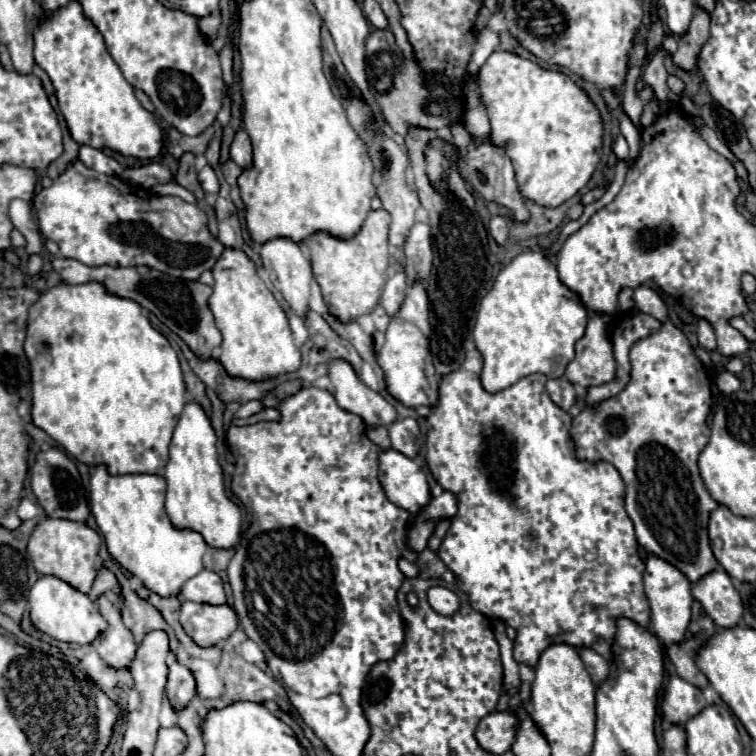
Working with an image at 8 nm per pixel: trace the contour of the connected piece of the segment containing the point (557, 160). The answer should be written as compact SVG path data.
M494 51L478 71L482 101L490 117L490 139L510 157L522 195L544 207L558 207L572 199L592 177L604 137L604 125L596 103L566 73L542 69L538 63L522 59L512 51Z

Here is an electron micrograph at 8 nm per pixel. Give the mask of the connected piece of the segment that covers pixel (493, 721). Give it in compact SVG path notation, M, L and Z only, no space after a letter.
M510 709L494 711L480 721L476 729L476 739L486 751L502 755L512 747L516 739L516 729L518 729L518 715L514 711Z

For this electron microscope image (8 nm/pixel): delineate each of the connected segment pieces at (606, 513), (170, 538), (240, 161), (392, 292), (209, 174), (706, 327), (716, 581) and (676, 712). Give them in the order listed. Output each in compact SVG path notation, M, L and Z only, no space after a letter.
M472 349L472 351L468 351L466 361L462 363L462 367L458 371L442 377L438 403L430 409L430 415L428 415L428 423L430 423L430 431L426 437L428 467L434 475L434 479L442 485L442 489L454 493L458 499L458 513L452 519L452 525L438 549L438 555L446 563L446 567L454 573L458 589L468 593L470 603L476 611L480 611L488 617L502 619L506 625L516 629L514 659L518 663L536 667L540 653L554 643L566 643L576 649L592 647L606 661L612 661L612 643L614 643L614 635L616 635L616 621L620 617L626 617L646 629L650 625L650 607L648 607L648 599L646 599L644 587L642 587L644 561L638 555L634 527L624 509L624 495L626 495L624 481L612 463L608 463L608 461L590 463L590 461L582 461L574 455L574 443L570 439L572 417L570 417L570 413L562 411L560 407L556 407L552 403L552 399L546 393L546 377L544 375L538 375L538 373L528 375L500 393L488 393L488 391L484 391L484 387L480 383L480 371L482 371L480 353L476 349Z
M104 465L94 467L90 477L90 511L96 519L100 533L104 535L108 553L132 575L136 575L146 589L160 597L172 597L180 593L180 587L202 571L202 555L206 541L200 533L188 529L176 529L164 511L166 481L160 475L116 475L112 477Z
M240 129L234 135L232 147L230 147L230 159L240 167L248 167L252 163L252 143L244 129Z
M396 273L386 281L386 285L382 289L380 305L384 307L388 317L396 315L396 311L400 309L400 303L404 301L406 291L408 291L408 287L406 287L406 275L404 273Z
M204 165L204 167L198 171L198 181L200 181L202 189L206 189L206 191L210 191L210 193L218 193L218 189L220 189L218 179L216 179L212 167L208 167L208 165Z
M699 319L697 337L701 347L708 351L714 351L716 349L716 336L711 324L707 320Z
M722 567L702 577L692 587L692 595L718 627L736 627L742 621L742 599Z
M670 677L662 699L662 713L670 723L684 725L688 719L692 719L692 715L698 715L704 707L706 701L698 687L680 677Z

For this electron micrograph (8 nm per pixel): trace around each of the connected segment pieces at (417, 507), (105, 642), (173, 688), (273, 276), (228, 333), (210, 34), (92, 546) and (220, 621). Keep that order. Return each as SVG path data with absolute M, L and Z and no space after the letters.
M388 449L380 453L380 483L386 497L410 515L418 515L430 503L430 489L422 469L406 455Z
M100 595L98 607L100 607L102 617L108 621L108 629L104 633L100 633L98 639L92 645L96 647L100 657L110 667L114 667L114 669L128 667L130 661L134 659L134 653L136 653L136 647L138 647L132 639L132 633L122 623L120 609L106 595Z
M168 657L168 683L166 683L166 699L174 711L182 711L192 697L196 695L196 681L192 671L178 663L174 657Z
M272 239L268 243L264 243L260 247L260 257L264 267L268 269L268 277L270 283L274 285L276 293L278 293L278 301L282 303L282 307L286 311L290 311L292 315L304 319L308 313L308 297L310 297L310 281L312 281L312 269L310 269L310 261L306 261L304 253L300 251L300 245L296 245L290 239Z
M226 249L212 267L212 273L216 283L208 305L224 337L220 345L220 365L228 375L236 379L266 381L296 371L300 367L300 351L294 345L288 317L272 291L256 277L254 263L240 249Z
M218 11L212 13L212 15L208 15L208 17L198 19L198 27L200 27L200 31L202 31L210 41L216 39L218 29L220 29L220 23L222 23L222 19L220 19L220 13L218 13Z
M50 517L34 529L28 541L28 553L32 557L32 565L40 575L56 575L58 579L64 579L68 585L84 593L92 589L92 579L96 577L94 561L98 557L98 547L100 547L100 535L86 523L50 519Z
M184 601L180 609L180 623L188 637L200 647L212 647L230 637L238 629L238 615L228 605L206 605Z

